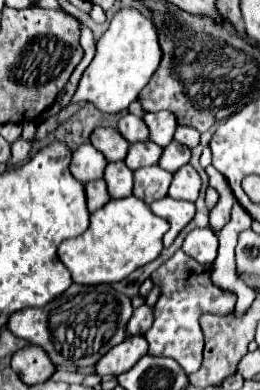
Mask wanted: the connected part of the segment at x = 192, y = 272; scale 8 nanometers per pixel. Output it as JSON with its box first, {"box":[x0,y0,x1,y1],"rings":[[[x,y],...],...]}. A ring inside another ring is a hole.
{"box":[144,250,236,372],"rings":[[[178,250],[170,260],[166,260],[152,276],[152,284],[160,288],[160,296],[158,296],[158,302],[154,304],[154,324],[152,328],[144,334],[144,338],[148,340],[150,348],[148,348],[148,354],[150,356],[168,356],[168,358],[174,358],[184,372],[196,372],[202,364],[202,330],[200,330],[200,316],[202,314],[230,314],[234,310],[234,304],[236,304],[236,294],[234,292],[228,292],[228,290],[222,290],[220,286],[216,286],[212,282],[212,270],[214,270],[214,264],[200,264],[192,258],[188,258],[182,250]]]}

